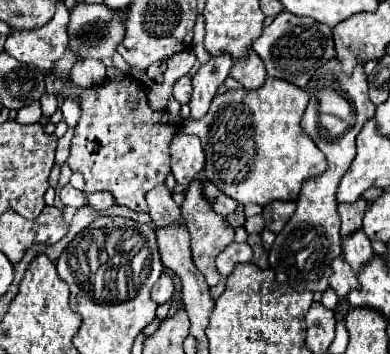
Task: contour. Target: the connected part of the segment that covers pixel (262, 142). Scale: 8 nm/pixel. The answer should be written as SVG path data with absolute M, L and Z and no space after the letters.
M267 78L259 90L229 90L215 96L207 116L201 120L183 120L181 132L191 132L201 138L207 156L203 170L205 178L239 204L255 202L259 206L267 206L273 200L295 202L299 198L303 182L319 176L327 168L323 152L301 128L301 118L307 108L307 102L309 94L303 88L297 88L295 84L289 84L285 80Z

